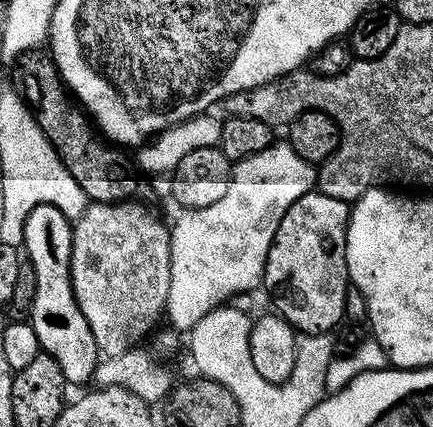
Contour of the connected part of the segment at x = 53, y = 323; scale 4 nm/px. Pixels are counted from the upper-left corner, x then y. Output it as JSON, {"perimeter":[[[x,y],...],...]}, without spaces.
{"perimeter":[[[37,204],[32,208],[25,220],[23,251],[26,253],[27,263],[34,266],[36,275],[36,293],[30,313],[30,323],[34,334],[38,334],[41,349],[62,366],[62,374],[69,385],[84,384],[93,379],[96,365],[102,359],[102,353],[96,347],[94,334],[90,334],[90,326],[86,318],[82,318],[82,310],[76,301],[72,289],[72,226],[73,221],[63,216],[62,210],[56,209],[53,204]]]}

